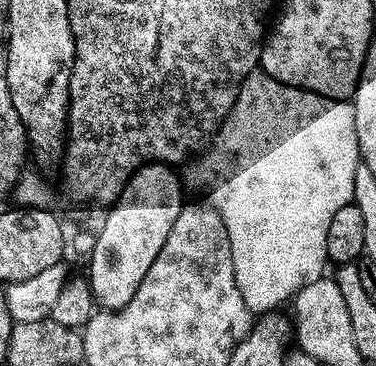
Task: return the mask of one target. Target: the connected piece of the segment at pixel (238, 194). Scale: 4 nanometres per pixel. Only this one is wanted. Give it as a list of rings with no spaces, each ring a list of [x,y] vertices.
[[[261,62],[255,64],[251,73],[247,73],[247,81],[243,81],[243,89],[231,97],[231,105],[223,109],[219,120],[221,136],[217,144],[205,155],[205,168],[194,177],[193,183],[184,184],[183,191],[191,198],[201,198],[200,210],[205,213],[212,212],[223,221],[229,238],[229,264],[231,265],[231,277],[235,289],[243,301],[247,301],[250,309],[256,309],[261,305],[267,305],[273,298],[280,295],[300,292],[301,288],[307,286],[313,278],[322,274],[321,261],[326,258],[325,234],[331,223],[331,217],[340,207],[345,204],[353,204],[355,201],[355,169],[359,166],[359,152],[357,149],[357,133],[353,130],[353,105],[349,99],[336,99],[335,97],[323,96],[322,93],[312,92],[298,85],[279,81],[271,77]]]

